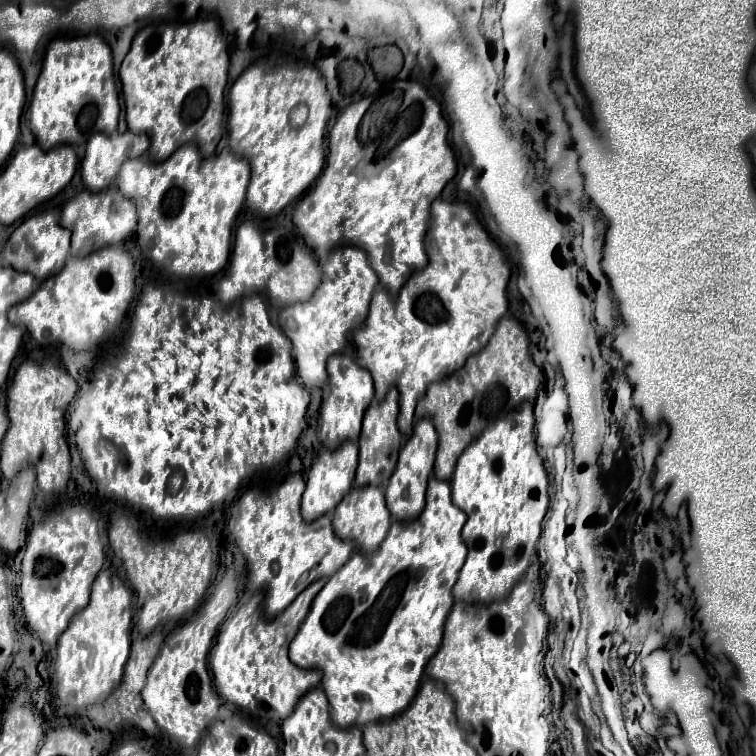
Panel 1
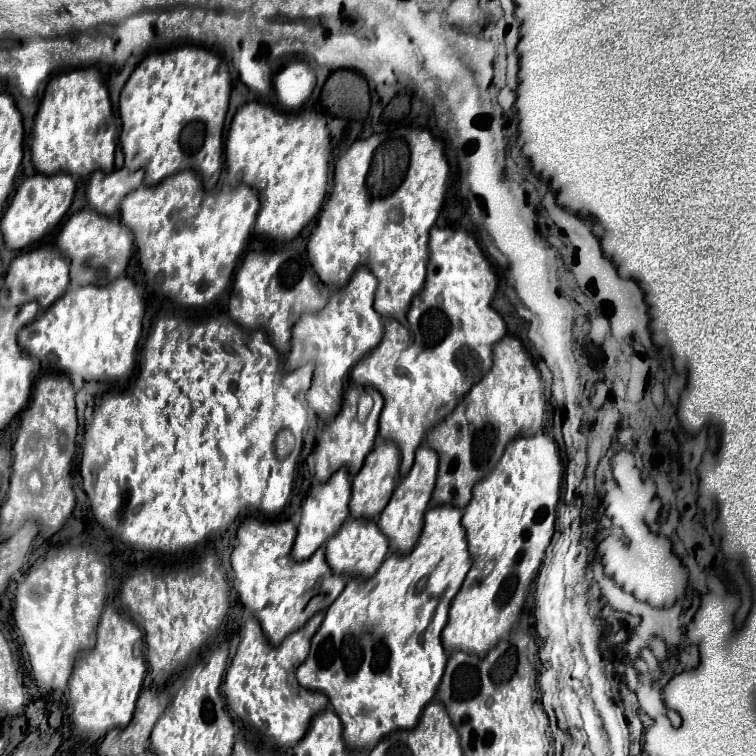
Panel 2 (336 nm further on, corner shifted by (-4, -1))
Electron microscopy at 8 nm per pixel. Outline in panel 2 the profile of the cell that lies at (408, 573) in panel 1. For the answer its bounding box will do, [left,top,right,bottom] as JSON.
[296,506,470,750]

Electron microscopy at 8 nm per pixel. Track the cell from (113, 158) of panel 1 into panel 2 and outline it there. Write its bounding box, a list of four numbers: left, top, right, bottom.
[86,166,144,216]

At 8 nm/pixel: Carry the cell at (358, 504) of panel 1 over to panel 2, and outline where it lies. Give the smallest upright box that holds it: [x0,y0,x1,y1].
[326,518,388,578]

